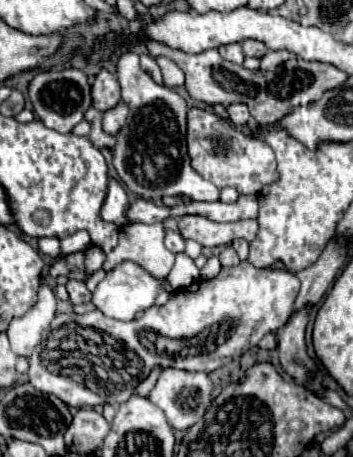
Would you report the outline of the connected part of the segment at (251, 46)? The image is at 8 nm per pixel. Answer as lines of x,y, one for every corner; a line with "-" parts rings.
254,39
242,41
242,47
244,47
244,55
246,57
262,57
268,51
266,45
262,45
260,41
254,41

